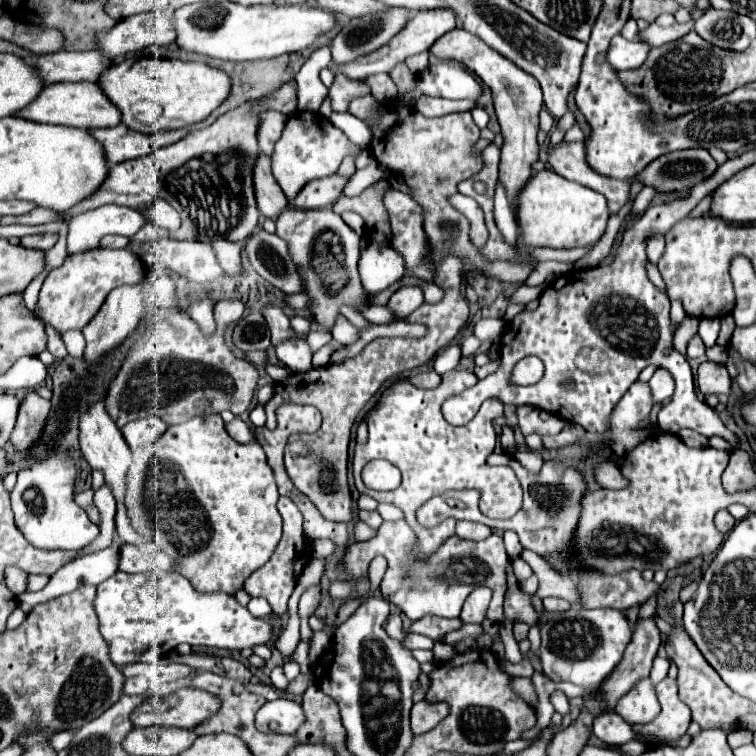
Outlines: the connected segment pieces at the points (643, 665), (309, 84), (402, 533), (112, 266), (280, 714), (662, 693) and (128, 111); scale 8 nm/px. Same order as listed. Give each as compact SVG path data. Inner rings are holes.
M655 616L637 620L633 626L633 640L625 650L625 660L621 660L621 668L617 668L617 672L613 672L613 676L605 680L609 704L617 704L617 700L635 686L635 682L649 676L659 646L661 632L655 624Z
M319 48L303 64L295 76L297 84L297 110L301 112L319 112L323 100L327 98L327 88L323 86L319 72L331 64L329 48Z
M405 520L399 522L383 522L379 526L377 536L373 536L367 542L353 542L345 552L345 566L343 570L349 574L349 578L361 578L367 574L367 566L375 556L385 556L389 562L389 568L381 580L383 598L395 606L399 606L407 618L419 620L425 614L435 614L443 618L459 618L465 598L471 594L475 586L487 586L493 592L487 620L495 624L503 624L507 620L511 622L527 622L529 626L537 624L537 610L531 604L531 594L525 594L517 580L513 580L513 574L507 572L507 566L511 558L505 552L503 538L499 534L491 534L489 538L481 542L469 542L459 540L457 536L449 538L427 562L413 564L407 558L409 546L415 542L415 532L409 528Z
M95 248L89 252L69 254L65 262L59 268L51 270L49 276L45 278L33 316L43 324L53 326L61 334L65 334L67 330L83 330L99 312L111 290L119 286L141 284L143 280L145 264L129 248L121 250Z
M277 698L267 702L255 716L257 728L261 732L279 732L279 734L295 734L299 726L305 722L303 706L289 698Z
M665 678L655 690L661 702L661 714L657 716L657 720L653 720L653 724L647 724L645 728L633 728L633 730L643 736L661 736L661 738L677 740L681 734L687 732L691 722L691 712L679 700L675 680Z
M125 58L117 66L113 66L105 76L99 80L103 92L113 100L113 104L123 114L123 124L131 130L143 132L143 134L155 134L163 130L175 130L181 126L191 126L197 122L203 122L215 108L219 108L229 96L231 96L231 76L219 68L213 68L205 62L183 62L175 58L141 58L131 60Z

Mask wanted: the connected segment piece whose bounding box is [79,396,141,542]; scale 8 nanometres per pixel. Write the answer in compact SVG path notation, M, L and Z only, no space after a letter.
M99 396L97 402L93 402L79 420L79 444L83 450L85 460L89 462L91 468L99 468L105 474L105 482L111 486L115 500L117 500L117 534L123 542L141 542L141 536L135 534L135 530L131 528L131 522L125 514L125 506L123 506L123 496L125 496L125 472L131 464L131 452L129 446L125 444L125 438L121 434L121 430L113 424L113 420L109 418L109 414L105 412L105 398Z

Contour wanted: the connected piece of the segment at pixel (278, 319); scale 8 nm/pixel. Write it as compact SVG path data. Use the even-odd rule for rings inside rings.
M267 304L263 310L261 310L263 318L267 320L269 328L271 328L271 340L273 344L277 344L277 340L285 340L289 336L295 336L295 332L291 330L289 326L289 318L287 314L281 310L281 306L273 306L273 304Z

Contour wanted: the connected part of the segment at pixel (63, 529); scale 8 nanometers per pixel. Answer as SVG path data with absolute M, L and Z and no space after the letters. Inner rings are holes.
M59 450L47 452L45 458L33 460L25 470L19 472L17 484L11 492L11 506L15 512L17 528L33 546L45 550L81 550L99 536L99 528L75 502L75 480L75 460L69 452Z

